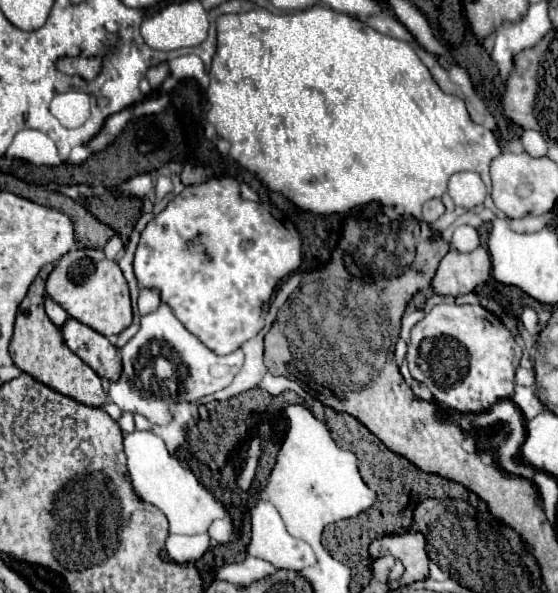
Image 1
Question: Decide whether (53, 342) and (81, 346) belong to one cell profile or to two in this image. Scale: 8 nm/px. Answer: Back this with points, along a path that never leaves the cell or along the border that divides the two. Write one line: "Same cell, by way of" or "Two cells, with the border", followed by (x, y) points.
Two cells, with the border (61, 329), (68, 348), (90, 366), (105, 383)

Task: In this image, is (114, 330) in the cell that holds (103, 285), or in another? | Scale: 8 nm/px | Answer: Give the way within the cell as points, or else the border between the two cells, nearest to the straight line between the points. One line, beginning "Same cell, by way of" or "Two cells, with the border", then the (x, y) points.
Same cell, by way of (111, 306)

